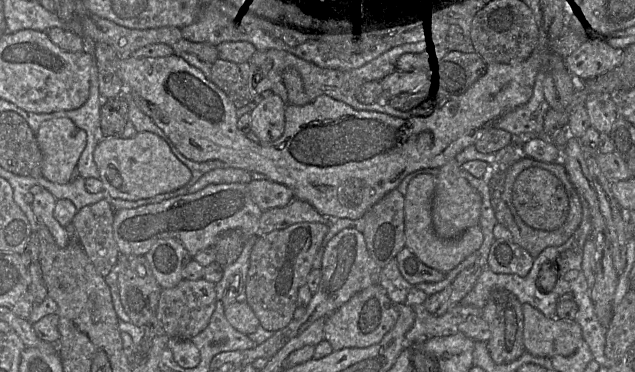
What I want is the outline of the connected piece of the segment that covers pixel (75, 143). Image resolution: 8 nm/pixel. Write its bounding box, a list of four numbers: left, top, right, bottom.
[37,118,87,184]

